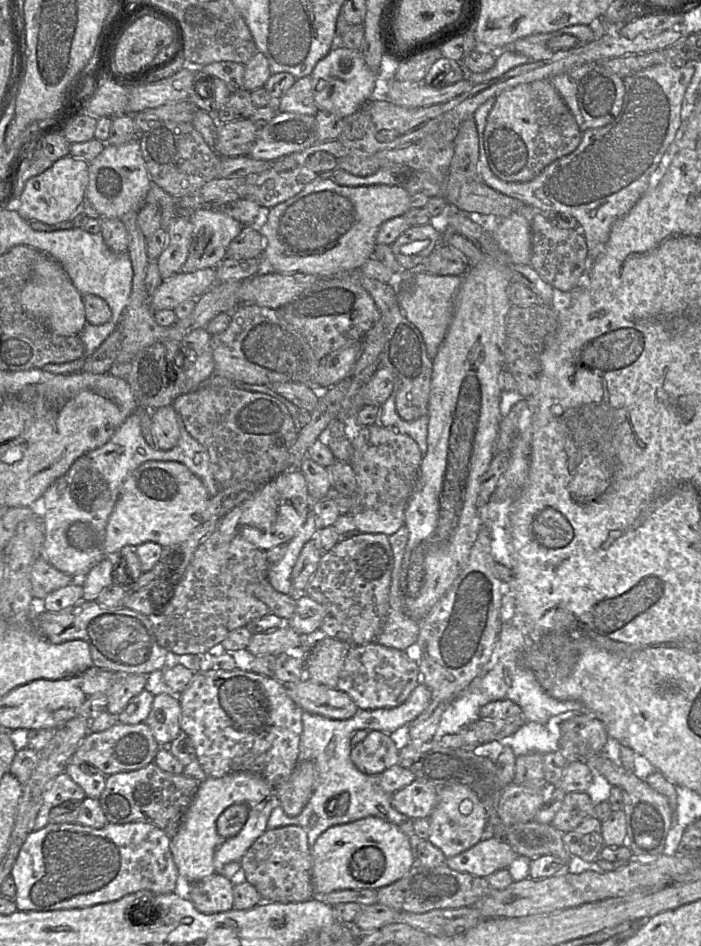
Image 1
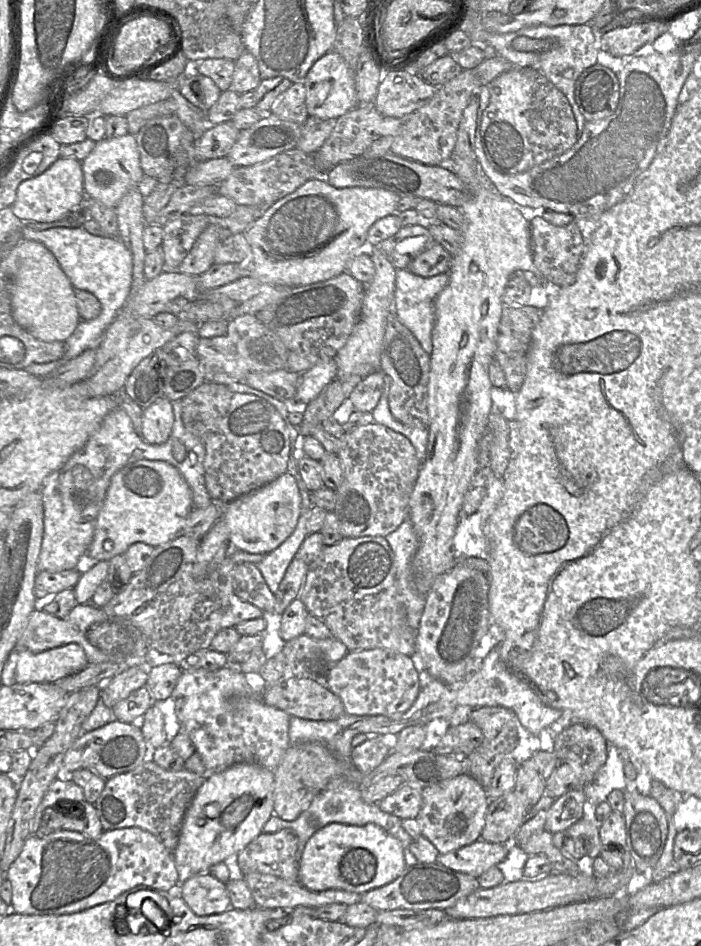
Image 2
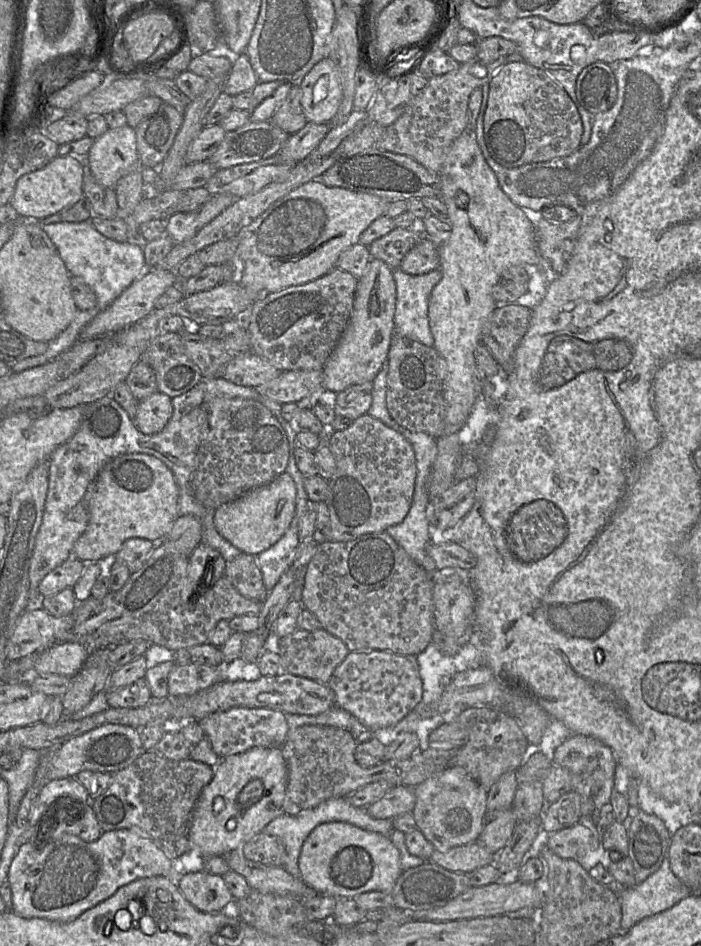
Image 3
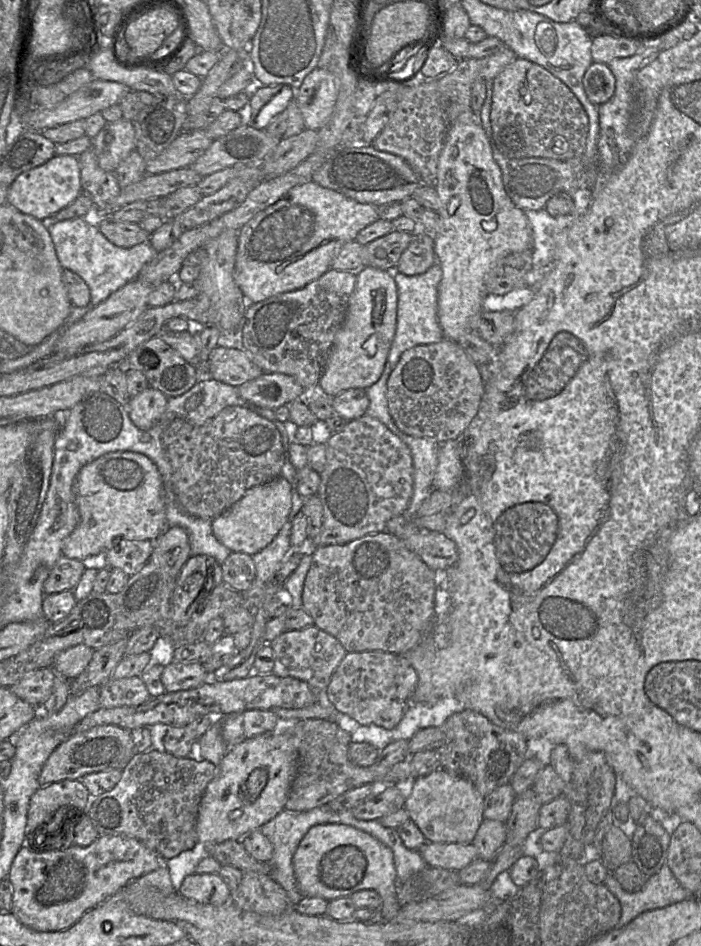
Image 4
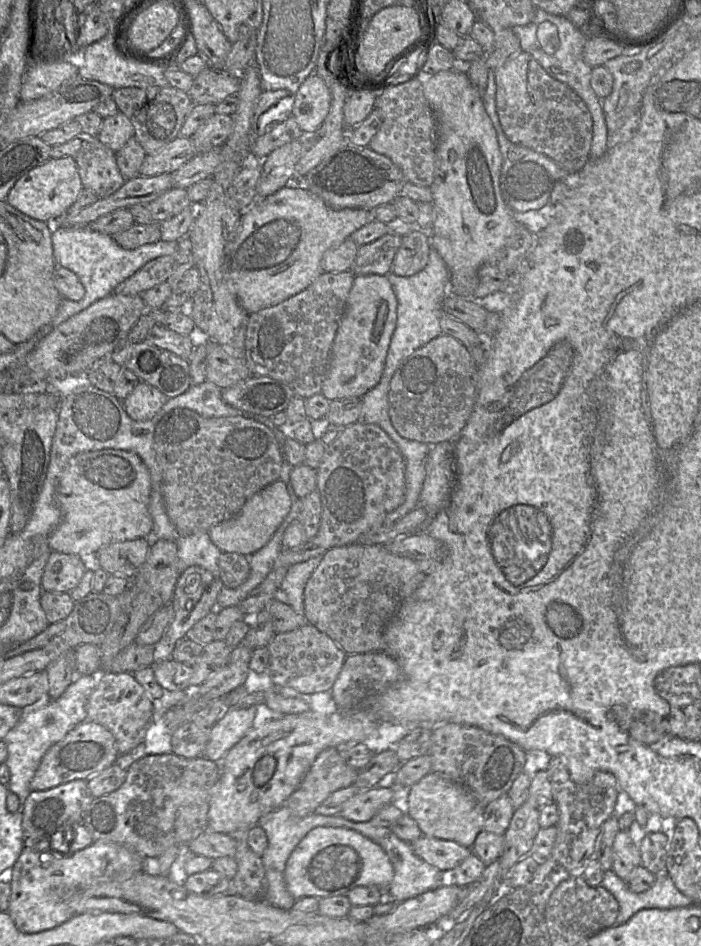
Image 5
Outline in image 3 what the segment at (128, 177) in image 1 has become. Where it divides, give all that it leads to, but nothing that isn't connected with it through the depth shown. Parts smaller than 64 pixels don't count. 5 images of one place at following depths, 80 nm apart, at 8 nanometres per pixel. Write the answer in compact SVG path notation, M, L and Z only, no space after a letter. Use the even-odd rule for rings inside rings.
M127 124L108 129L94 139L87 160L94 178L101 185L114 188L121 177L139 167L134 128Z

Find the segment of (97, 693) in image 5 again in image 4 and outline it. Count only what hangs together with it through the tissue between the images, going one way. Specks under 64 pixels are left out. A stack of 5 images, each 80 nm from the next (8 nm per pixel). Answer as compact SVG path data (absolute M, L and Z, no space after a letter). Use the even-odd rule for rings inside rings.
M140 677L110 678L100 686L100 708L140 706L150 698Z

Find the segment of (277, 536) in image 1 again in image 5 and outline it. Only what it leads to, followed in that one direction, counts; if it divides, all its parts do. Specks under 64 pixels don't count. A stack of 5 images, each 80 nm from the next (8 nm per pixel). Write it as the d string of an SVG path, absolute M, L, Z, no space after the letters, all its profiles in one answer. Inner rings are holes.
M278 479L251 496L236 515L211 526L208 533L222 552L251 555L271 539L290 509L291 497L287 484Z

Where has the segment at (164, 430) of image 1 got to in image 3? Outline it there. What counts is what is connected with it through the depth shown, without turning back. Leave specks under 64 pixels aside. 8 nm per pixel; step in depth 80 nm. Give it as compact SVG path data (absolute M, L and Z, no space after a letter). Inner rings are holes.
M157 391L139 401L134 421L143 434L153 435L165 428L172 417L173 410L171 397Z

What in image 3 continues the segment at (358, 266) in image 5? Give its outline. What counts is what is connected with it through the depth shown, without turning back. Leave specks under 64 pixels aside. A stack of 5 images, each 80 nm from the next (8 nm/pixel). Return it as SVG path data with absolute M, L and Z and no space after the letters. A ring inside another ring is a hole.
M395 228L392 232L368 246L371 258L382 260L393 270L398 269L406 253L423 236L424 232L421 232L418 228Z

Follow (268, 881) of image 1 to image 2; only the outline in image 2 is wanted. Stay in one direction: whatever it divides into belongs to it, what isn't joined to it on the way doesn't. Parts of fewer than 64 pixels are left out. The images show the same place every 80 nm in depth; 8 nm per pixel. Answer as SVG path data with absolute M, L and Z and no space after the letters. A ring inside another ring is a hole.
M293 829L262 832L236 856L242 874L260 873L299 882L298 836Z

